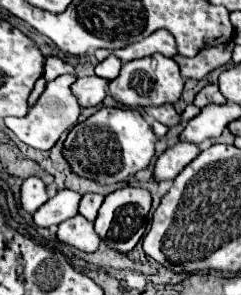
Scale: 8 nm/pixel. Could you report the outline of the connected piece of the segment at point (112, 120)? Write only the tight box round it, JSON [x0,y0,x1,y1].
[64,106,156,184]

